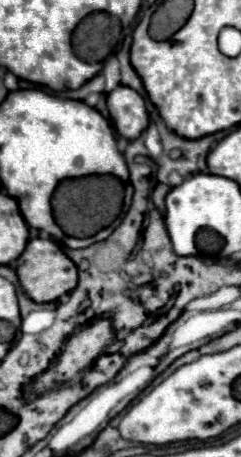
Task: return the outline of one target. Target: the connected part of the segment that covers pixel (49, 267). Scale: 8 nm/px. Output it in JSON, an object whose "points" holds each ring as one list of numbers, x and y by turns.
{"points":[[33,238,27,244,25,252,17,260,17,276,25,294,35,302,55,302,77,286,77,266,65,256,57,242,43,238]]}

